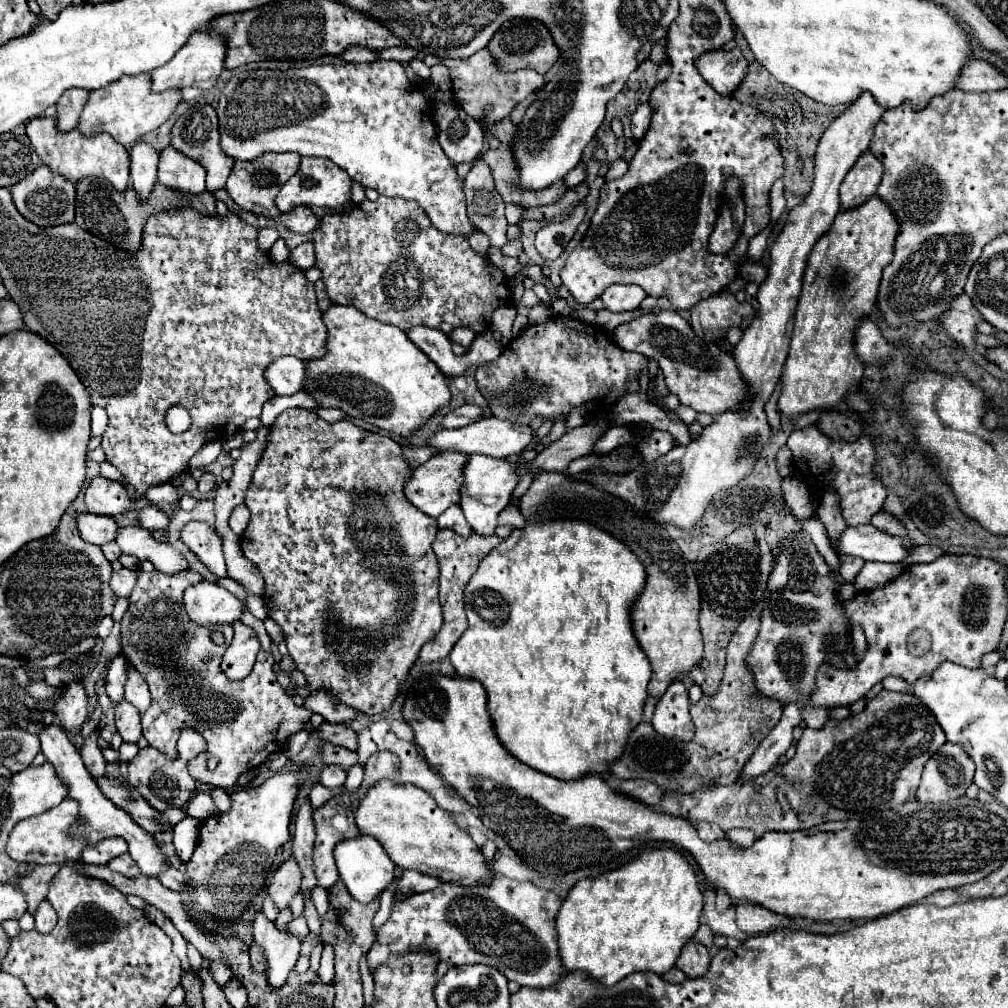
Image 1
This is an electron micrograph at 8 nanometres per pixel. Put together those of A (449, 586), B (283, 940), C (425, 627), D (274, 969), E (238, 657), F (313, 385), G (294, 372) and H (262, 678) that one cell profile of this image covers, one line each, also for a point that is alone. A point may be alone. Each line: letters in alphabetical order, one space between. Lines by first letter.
A
B D
C
E
F
G
H

